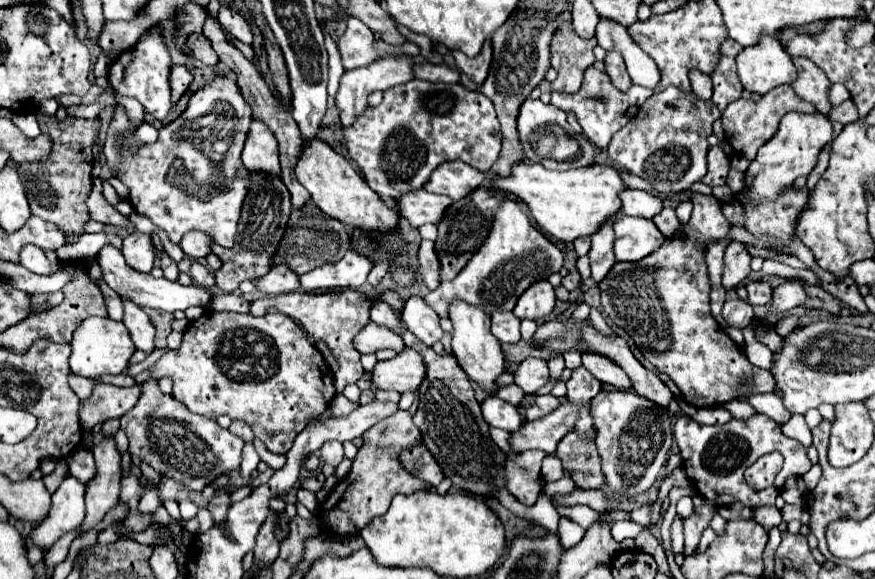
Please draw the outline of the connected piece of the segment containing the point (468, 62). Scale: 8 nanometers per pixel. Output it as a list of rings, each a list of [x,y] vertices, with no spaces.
[[[488,39],[480,51],[478,57],[470,59],[466,57],[462,51],[454,51],[454,59],[456,59],[456,65],[460,67],[462,73],[466,73],[474,83],[482,85],[486,75],[488,75],[488,69],[490,69],[490,61],[492,61],[492,39]]]

